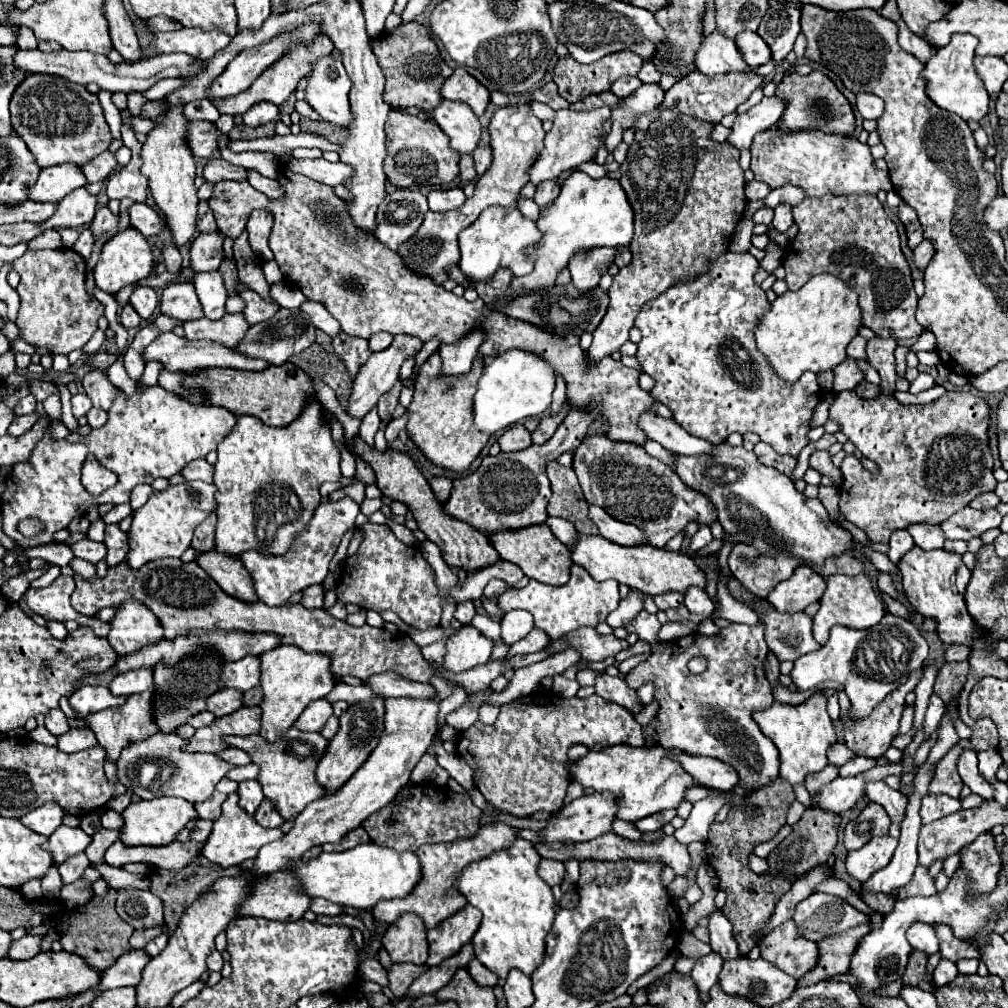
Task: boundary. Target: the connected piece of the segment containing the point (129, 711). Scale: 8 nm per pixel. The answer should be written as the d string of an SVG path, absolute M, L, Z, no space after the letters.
M152 690L142 692L142 694L132 694L132 696L128 696L124 706L106 708L106 710L92 714L90 718L82 718L82 720L96 734L100 746L106 750L108 762L116 762L120 758L122 748L128 746L130 742L146 740L146 738L150 738L150 734L156 734L156 730L158 730L158 726L154 724L154 718L152 718Z

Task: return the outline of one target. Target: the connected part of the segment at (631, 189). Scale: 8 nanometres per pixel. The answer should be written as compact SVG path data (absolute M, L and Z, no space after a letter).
M662 110L660 118L654 120L648 130L636 130L634 144L628 148L626 160L620 164L620 184L634 210L634 238L630 242L632 262L614 276L608 290L610 306L600 326L594 330L592 346L586 350L586 362L596 364L604 356L616 352L626 340L634 326L634 318L644 302L660 296L676 282L688 282L710 268L710 262L728 250L732 232L740 222L746 206L744 196L744 170L738 166L738 150L730 144L718 144L710 140L714 124L698 122L678 110Z

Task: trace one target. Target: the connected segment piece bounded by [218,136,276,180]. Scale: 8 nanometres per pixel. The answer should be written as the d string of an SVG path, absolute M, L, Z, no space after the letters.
M226 136L218 138L218 148L220 148L221 157L228 160L230 164L258 170L260 174L276 180L276 156L272 152L232 152L228 148Z

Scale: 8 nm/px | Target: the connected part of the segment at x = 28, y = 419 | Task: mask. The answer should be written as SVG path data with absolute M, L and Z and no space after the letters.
M34 412L34 414L26 414L26 416L16 416L14 418L14 422L10 424L10 428L8 428L8 432L12 434L12 436L22 436L24 432L28 432L36 422L38 422L38 412Z

